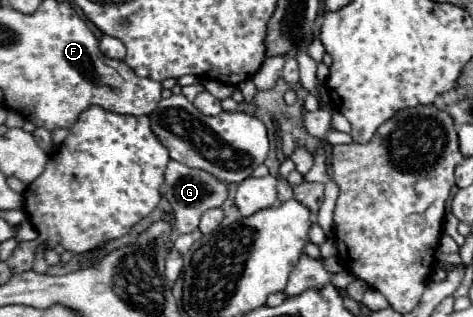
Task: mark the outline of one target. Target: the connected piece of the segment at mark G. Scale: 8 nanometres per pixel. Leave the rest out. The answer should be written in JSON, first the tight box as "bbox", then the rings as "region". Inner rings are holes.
{"bbox":[163,160,227,234],"region":[[[171,160],[167,164],[167,170],[165,170],[163,194],[165,194],[167,202],[171,204],[171,212],[173,212],[173,218],[175,218],[175,230],[179,234],[185,234],[185,232],[197,230],[201,214],[205,210],[217,208],[227,200],[227,184],[223,184],[223,180],[219,180],[217,176],[211,176],[209,172],[189,168],[189,166],[181,164],[181,162]]]}

